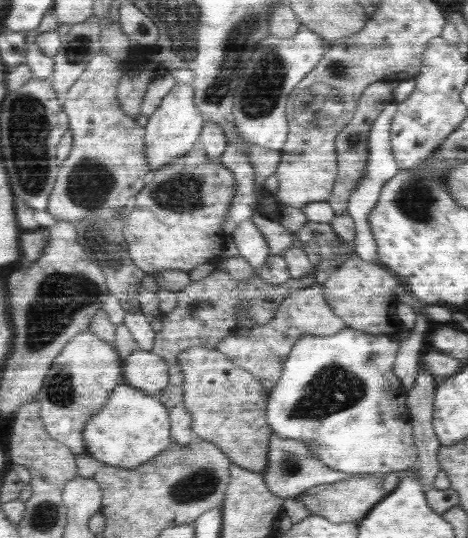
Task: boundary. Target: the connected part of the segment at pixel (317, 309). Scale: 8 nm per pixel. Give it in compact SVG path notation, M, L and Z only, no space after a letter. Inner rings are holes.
M314 283L287 295L278 306L275 316L268 323L254 325L246 335L237 332L230 333L224 336L215 348L249 370L258 380L269 379L277 382L285 367L285 361L292 353L295 343L302 336L310 334L332 336L345 327L345 321L330 309L323 286Z

